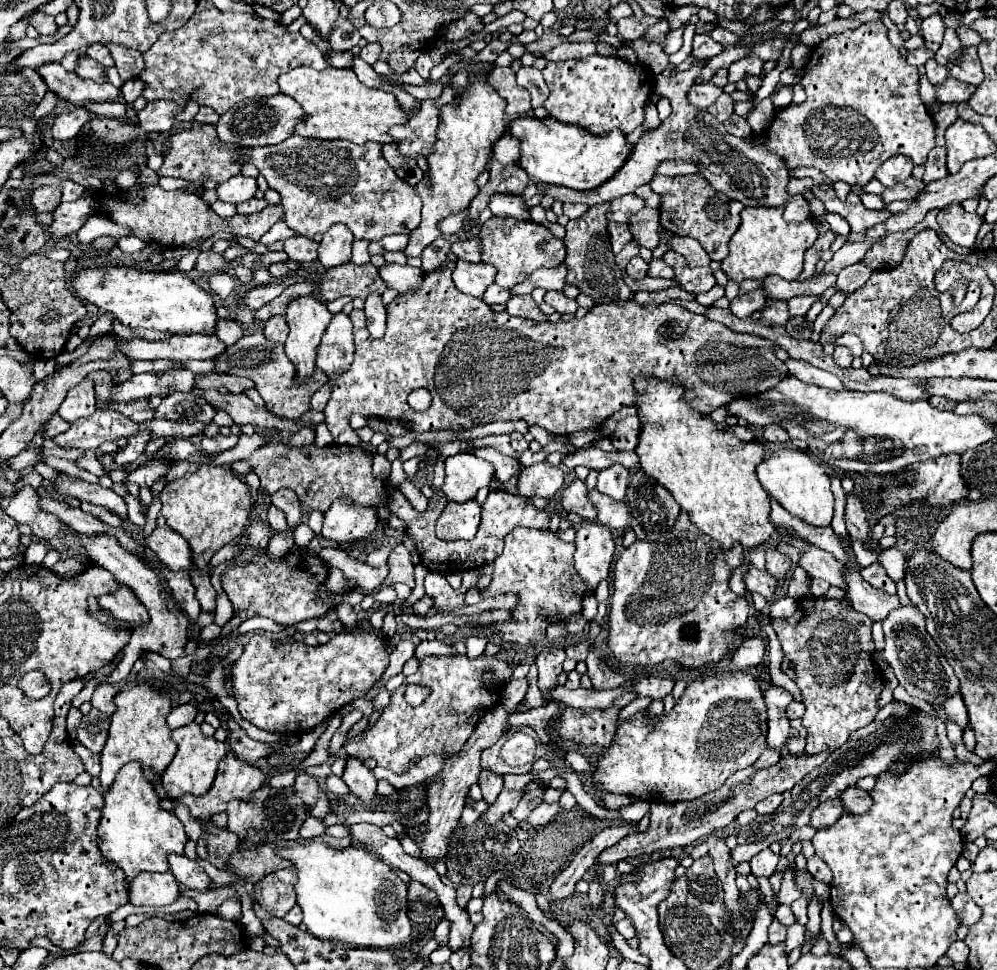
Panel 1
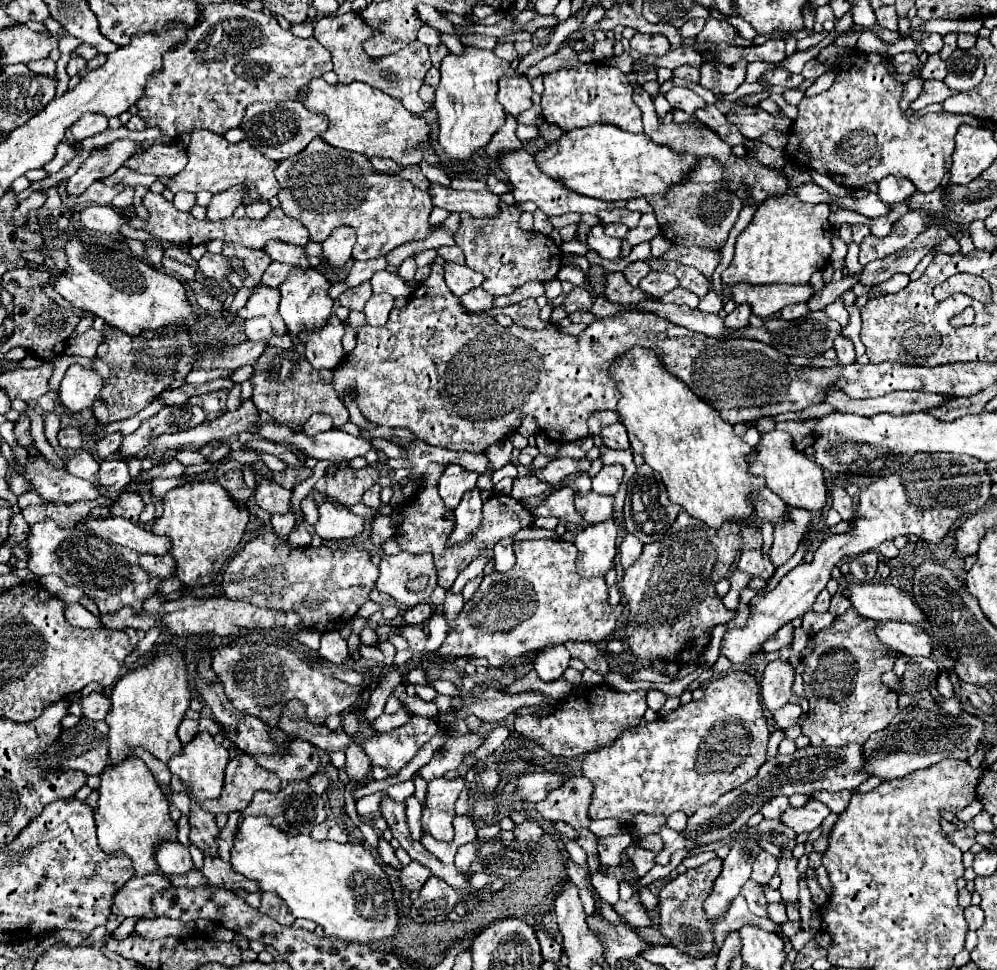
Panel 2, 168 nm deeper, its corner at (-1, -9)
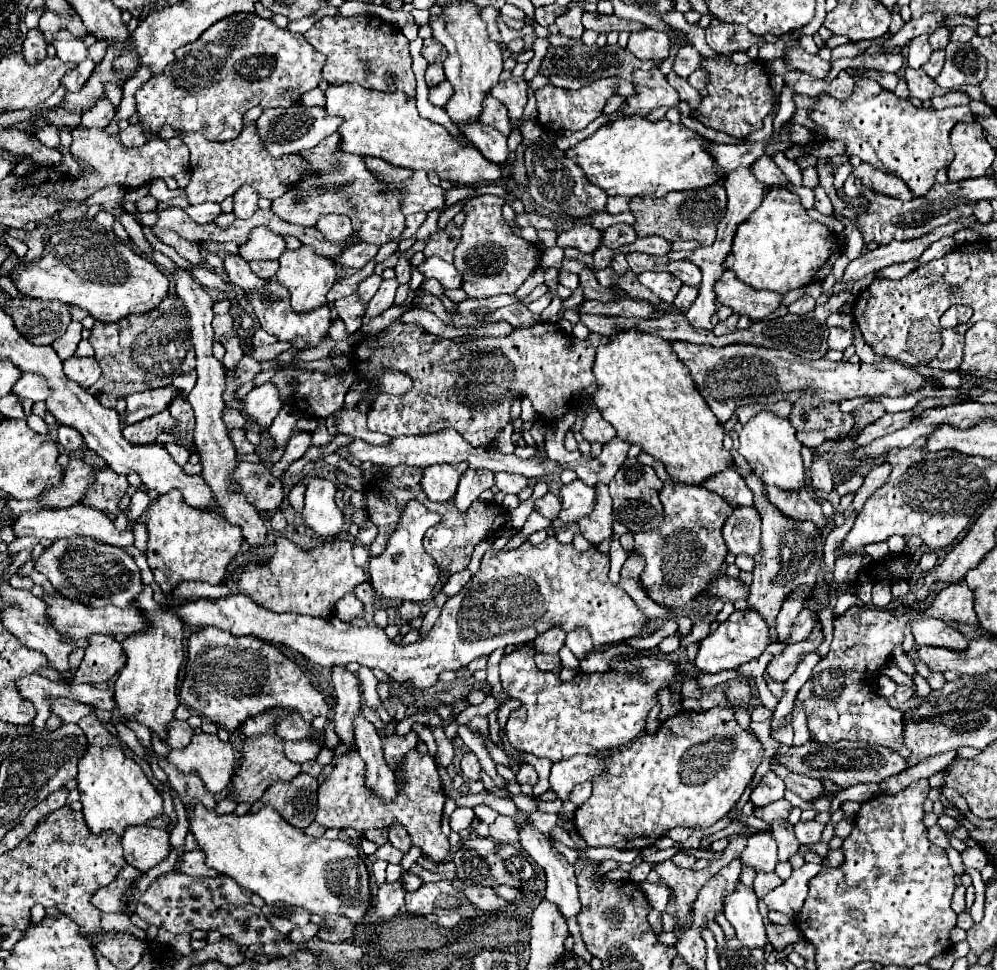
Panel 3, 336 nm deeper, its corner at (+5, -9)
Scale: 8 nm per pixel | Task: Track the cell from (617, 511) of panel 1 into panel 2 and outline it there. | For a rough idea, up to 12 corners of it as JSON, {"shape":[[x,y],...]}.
{"shape":[[576,493],[576,511],[596,525],[614,519],[610,495]]}

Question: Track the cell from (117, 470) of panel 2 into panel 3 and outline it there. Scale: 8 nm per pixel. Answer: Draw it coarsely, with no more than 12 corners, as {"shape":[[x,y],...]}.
{"shape":[[70,459],[62,483],[48,487],[38,503],[44,509],[72,507],[86,495],[96,469]]}

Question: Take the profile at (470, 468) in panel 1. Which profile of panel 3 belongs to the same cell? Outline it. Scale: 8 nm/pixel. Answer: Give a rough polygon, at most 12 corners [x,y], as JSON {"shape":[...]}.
{"shape":[[468,463],[428,465],[420,487],[430,501],[456,495]]}

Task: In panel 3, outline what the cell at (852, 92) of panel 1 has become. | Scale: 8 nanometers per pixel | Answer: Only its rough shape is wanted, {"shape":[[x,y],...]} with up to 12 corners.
{"shape":[[860,79],[810,119],[914,197],[954,159],[968,105],[914,107]]}

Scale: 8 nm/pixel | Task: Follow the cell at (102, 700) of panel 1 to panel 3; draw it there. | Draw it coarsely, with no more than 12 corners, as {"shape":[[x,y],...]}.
{"shape":[[66,697],[50,701],[64,723],[78,723],[94,707]]}

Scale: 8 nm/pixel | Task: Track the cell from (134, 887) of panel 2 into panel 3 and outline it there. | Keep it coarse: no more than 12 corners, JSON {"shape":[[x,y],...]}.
{"shape":[[114,879],[90,903],[102,913],[122,911],[122,891],[132,881]]}

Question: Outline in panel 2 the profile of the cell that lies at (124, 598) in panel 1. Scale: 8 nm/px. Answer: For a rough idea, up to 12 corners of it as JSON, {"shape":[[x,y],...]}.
{"shape":[[30,525],[28,569],[84,587],[100,613],[158,589],[100,539]]}

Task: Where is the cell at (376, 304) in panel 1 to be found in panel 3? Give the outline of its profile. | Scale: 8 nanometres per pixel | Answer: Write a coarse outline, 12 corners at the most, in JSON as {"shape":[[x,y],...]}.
{"shape":[[384,279],[366,307],[364,323],[392,307],[398,279]]}

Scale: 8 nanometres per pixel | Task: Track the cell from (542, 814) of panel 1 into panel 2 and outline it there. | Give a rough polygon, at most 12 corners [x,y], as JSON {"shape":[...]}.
{"shape":[[524,821],[514,827],[522,841],[540,839],[544,829],[538,823]]}

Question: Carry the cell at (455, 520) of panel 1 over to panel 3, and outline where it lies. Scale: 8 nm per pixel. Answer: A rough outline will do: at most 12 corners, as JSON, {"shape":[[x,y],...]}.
{"shape":[[466,469],[456,491],[456,505],[466,511],[494,485],[494,473]]}

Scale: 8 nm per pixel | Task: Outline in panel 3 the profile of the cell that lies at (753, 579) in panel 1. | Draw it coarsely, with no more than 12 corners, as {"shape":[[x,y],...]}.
{"shape":[[732,507],[724,541],[734,555],[760,551],[754,507]]}

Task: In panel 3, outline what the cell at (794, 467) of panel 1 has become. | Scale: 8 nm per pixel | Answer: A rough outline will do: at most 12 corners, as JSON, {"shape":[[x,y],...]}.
{"shape":[[762,411],[738,453],[766,485],[804,487],[796,429]]}

